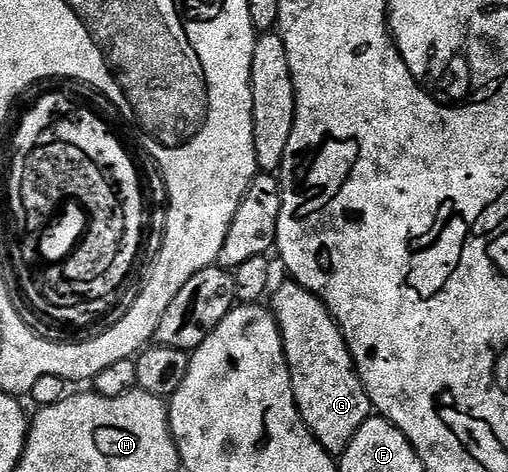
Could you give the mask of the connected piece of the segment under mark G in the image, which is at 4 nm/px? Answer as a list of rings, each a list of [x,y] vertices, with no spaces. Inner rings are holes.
[[[286,279],[286,282],[277,289],[278,286],[272,293],[272,298],[274,297],[272,312],[282,332],[284,355],[292,379],[296,407],[304,423],[320,443],[320,447],[324,447],[324,451],[332,455],[340,455],[348,447],[348,443],[352,443],[352,435],[356,435],[356,431],[360,431],[360,427],[372,415],[370,397],[366,394],[366,388],[362,386],[358,368],[354,366],[342,329],[334,322],[326,302],[318,294],[297,285],[293,279]]]

